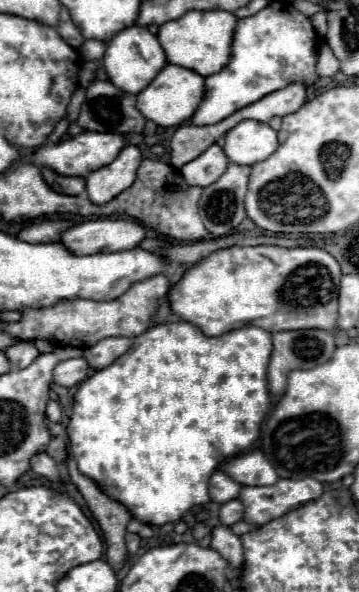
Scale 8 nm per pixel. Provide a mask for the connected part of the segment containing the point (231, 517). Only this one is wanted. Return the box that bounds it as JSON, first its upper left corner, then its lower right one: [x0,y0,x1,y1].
[220,500,244,526]

